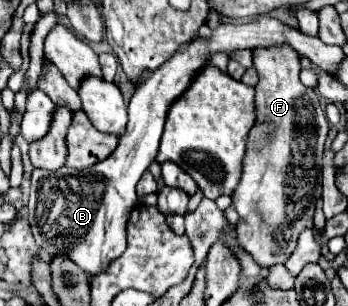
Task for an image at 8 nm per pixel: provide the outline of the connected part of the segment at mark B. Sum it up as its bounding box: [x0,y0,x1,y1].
[28,22,268,282]

